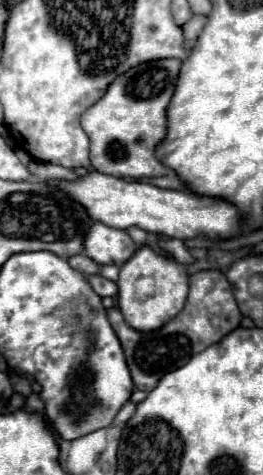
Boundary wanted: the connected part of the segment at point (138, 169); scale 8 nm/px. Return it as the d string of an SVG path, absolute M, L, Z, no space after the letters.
M161 58L139 64L117 76L107 92L81 116L81 126L89 136L91 166L103 174L123 180L143 180L155 186L185 190L173 170L155 158L155 146L165 136L165 108L175 92L181 60Z

